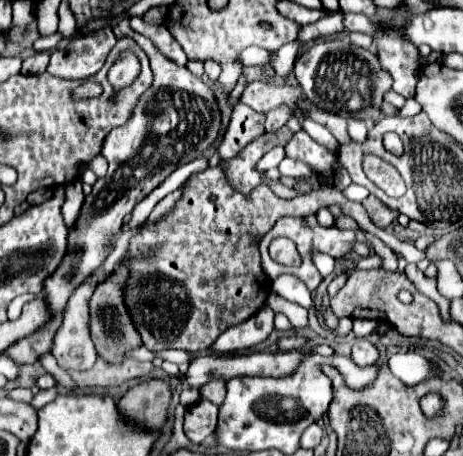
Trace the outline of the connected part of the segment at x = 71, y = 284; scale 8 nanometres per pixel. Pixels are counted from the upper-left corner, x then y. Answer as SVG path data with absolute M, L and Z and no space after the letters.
M129 16L113 28L117 38L129 36L145 50L155 80L149 92L145 92L137 102L133 120L121 128L115 128L115 132L105 138L105 148L101 154L109 160L109 172L105 178L95 182L93 192L85 198L81 220L77 220L77 228L69 232L69 252L61 262L61 268L57 268L57 272L45 280L43 296L49 296L49 304L53 304L53 308L59 312L63 312L73 288L101 268L113 248L115 236L121 230L123 216L131 214L135 204L157 188L173 170L199 158L209 146L215 144L221 132L221 110L211 84L205 84L185 66L177 66L173 60L163 56L149 38L137 34L129 26Z

